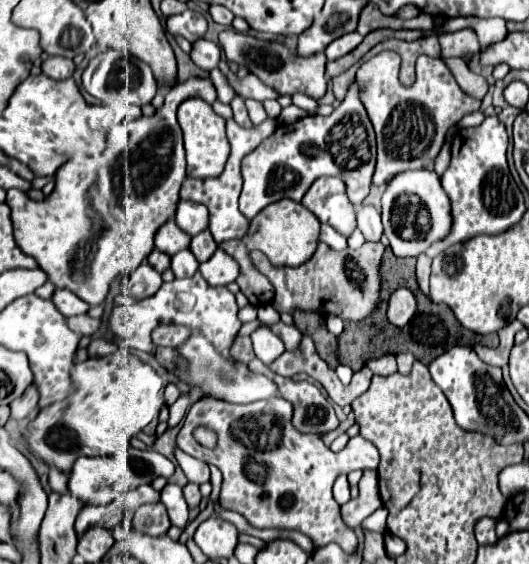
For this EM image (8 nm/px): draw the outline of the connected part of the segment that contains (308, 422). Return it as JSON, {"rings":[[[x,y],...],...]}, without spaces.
{"rings":[[[252,360],[248,368],[252,372],[258,372],[258,374],[264,374],[264,376],[272,378],[280,388],[280,396],[294,404],[292,424],[298,432],[322,436],[322,434],[338,428],[340,422],[336,418],[336,412],[334,412],[332,404],[320,394],[320,390],[314,384],[296,382],[292,378],[278,376],[274,372],[270,372],[268,366],[260,360]]]}

